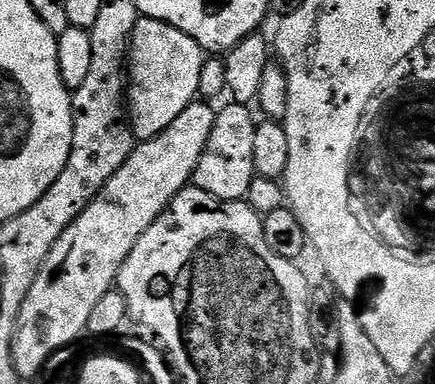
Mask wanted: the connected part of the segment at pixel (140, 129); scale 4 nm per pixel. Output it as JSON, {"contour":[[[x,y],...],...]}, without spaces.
{"contour":[[[149,16],[143,17],[136,23],[132,31],[132,42],[128,49],[128,63],[126,72],[130,79],[126,84],[126,100],[130,105],[130,123],[132,133],[136,135],[137,141],[152,140],[158,134],[186,110],[197,99],[200,90],[200,79],[202,78],[202,66],[206,59],[206,53],[203,48],[194,42],[182,30],[170,26],[166,22],[158,22]]]}

